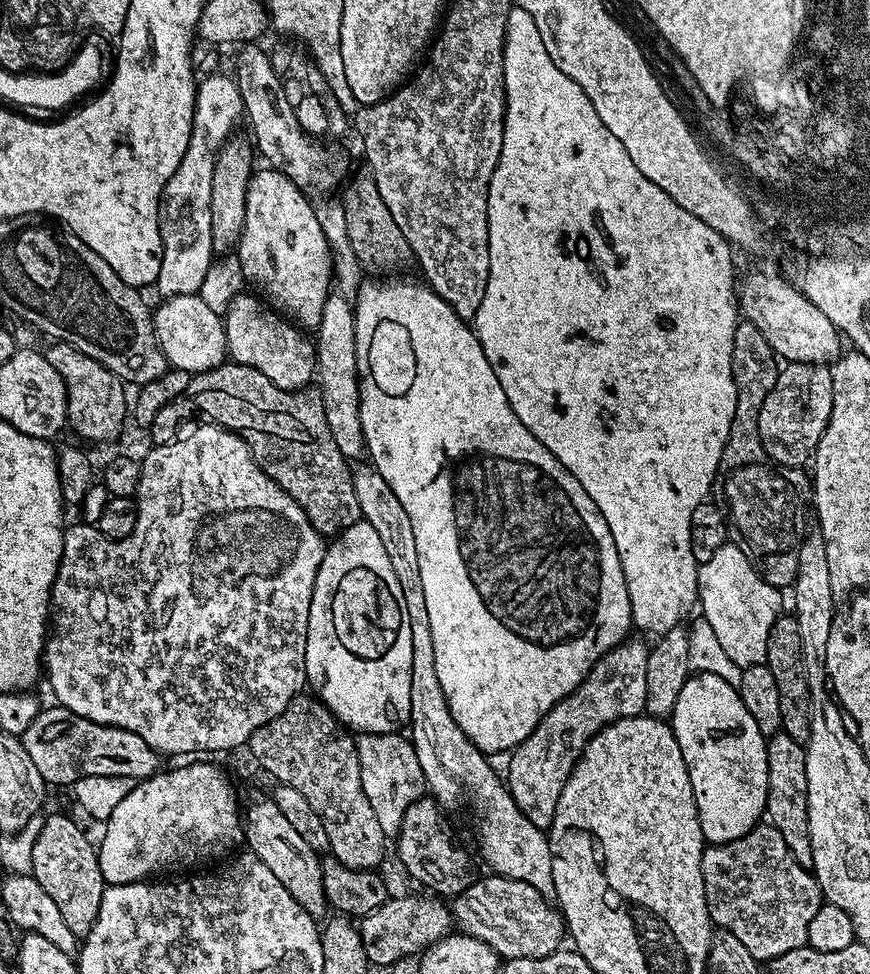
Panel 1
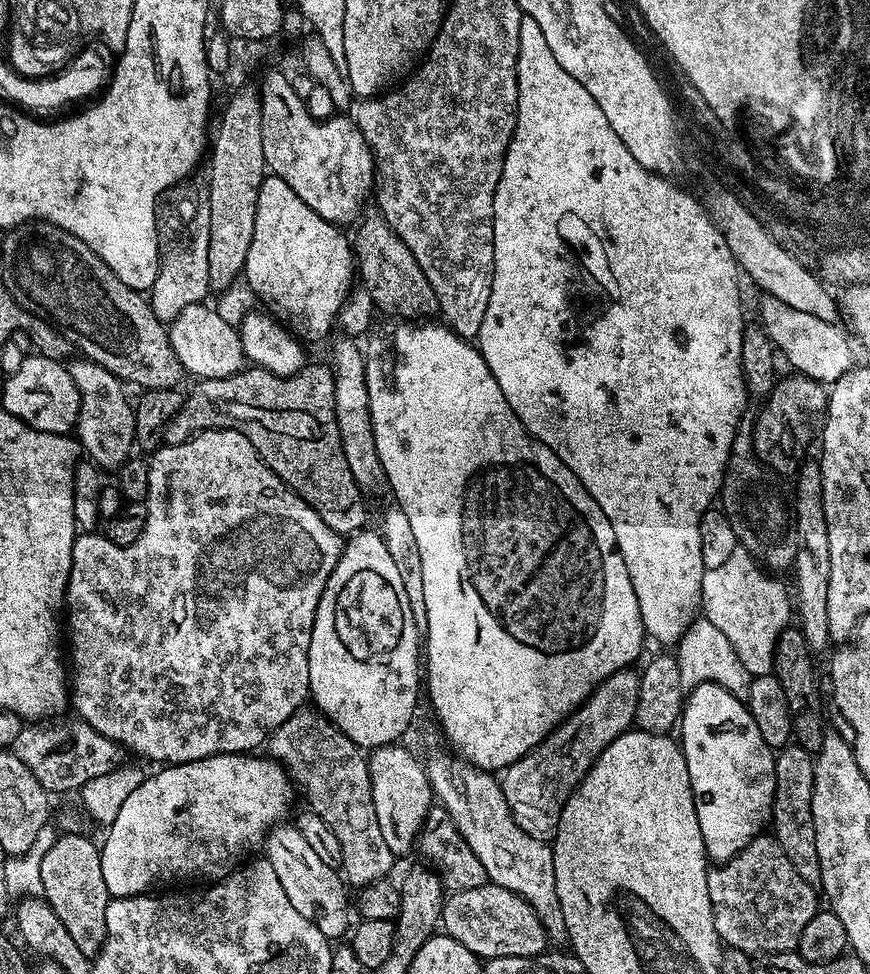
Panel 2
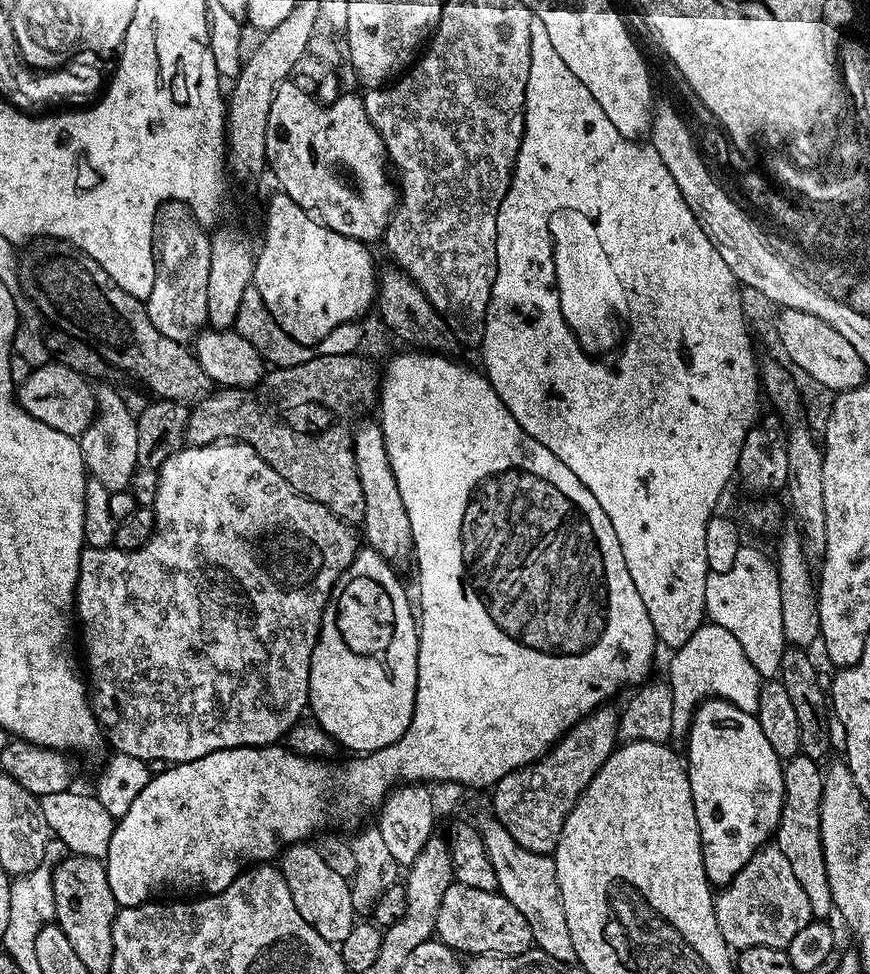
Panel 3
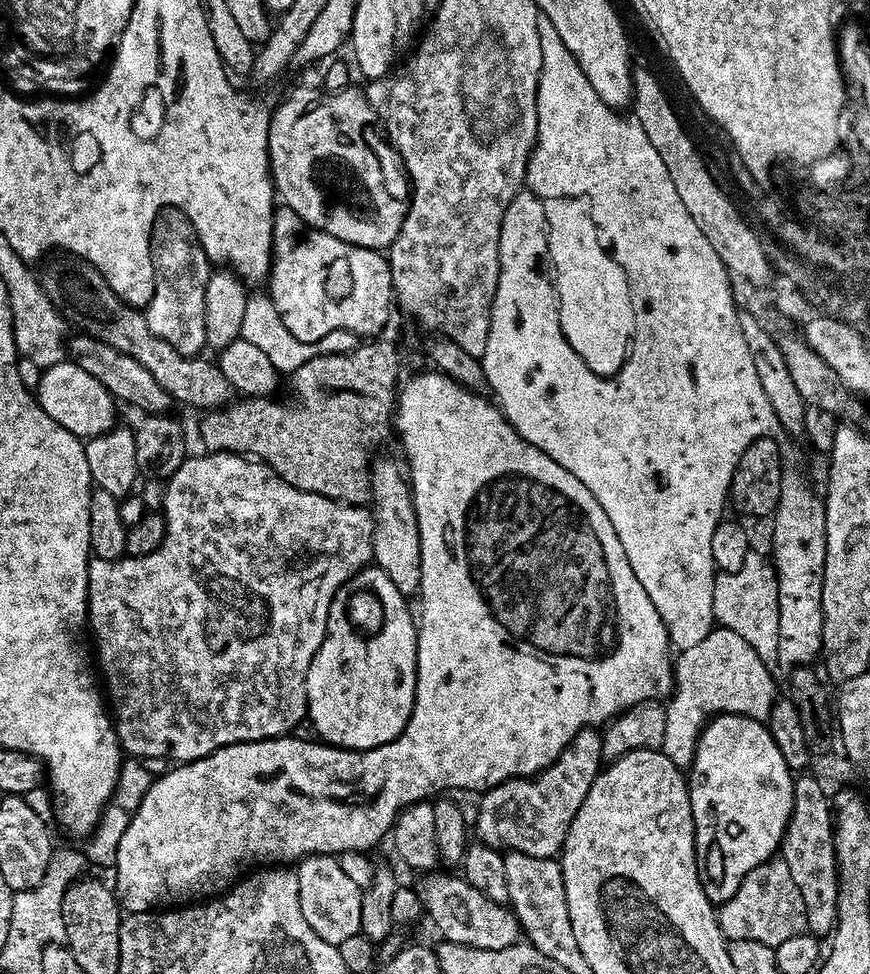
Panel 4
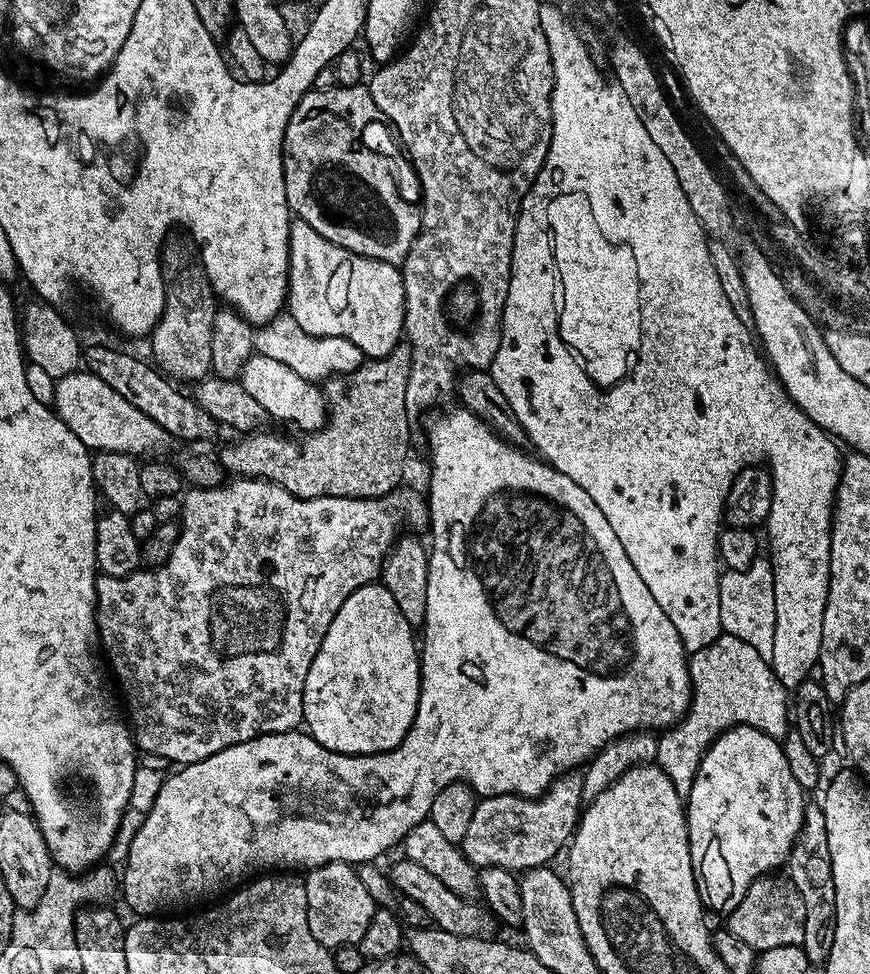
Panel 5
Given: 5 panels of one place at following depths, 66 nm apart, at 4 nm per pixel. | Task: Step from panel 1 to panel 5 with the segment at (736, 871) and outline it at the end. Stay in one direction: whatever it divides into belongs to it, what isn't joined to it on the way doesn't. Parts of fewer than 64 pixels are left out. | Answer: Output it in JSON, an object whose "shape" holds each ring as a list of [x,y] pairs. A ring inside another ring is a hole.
{"shape":[[[765,874],[751,884],[734,911],[727,913],[727,931],[742,938],[757,953],[774,950],[774,946],[801,945],[805,936],[806,908],[794,882],[784,874]]]}

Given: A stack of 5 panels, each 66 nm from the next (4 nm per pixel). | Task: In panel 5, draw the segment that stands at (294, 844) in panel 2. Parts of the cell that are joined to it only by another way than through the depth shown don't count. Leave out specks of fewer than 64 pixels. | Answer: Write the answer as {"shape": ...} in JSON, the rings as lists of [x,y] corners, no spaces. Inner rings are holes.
{"shape":[[[324,864],[311,869],[303,877],[308,907],[310,934],[323,948],[335,950],[345,944],[359,945],[360,939],[372,925],[372,915],[376,913],[377,903],[362,886],[355,867],[350,864]]]}

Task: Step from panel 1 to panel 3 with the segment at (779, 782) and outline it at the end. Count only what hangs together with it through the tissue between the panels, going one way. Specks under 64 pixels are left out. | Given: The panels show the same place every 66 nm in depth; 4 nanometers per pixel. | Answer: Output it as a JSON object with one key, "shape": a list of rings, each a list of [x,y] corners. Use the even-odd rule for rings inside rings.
{"shape":[[[799,754],[790,757],[784,764],[784,801],[782,814],[774,833],[775,847],[786,854],[799,885],[806,890],[810,900],[813,917],[828,918],[833,915],[832,891],[830,878],[826,878],[826,858],[822,854],[822,830],[820,829],[820,811],[822,810],[822,790],[824,789],[824,772],[817,761],[809,756]]]}

